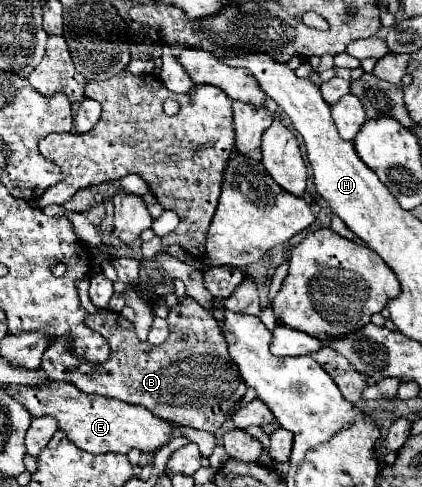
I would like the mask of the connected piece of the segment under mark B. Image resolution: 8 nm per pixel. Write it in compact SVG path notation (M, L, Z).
M184 297L170 309L170 337L162 345L140 341L134 325L110 309L88 313L84 323L108 341L110 357L104 363L90 363L72 353L72 339L70 335L64 335L52 341L42 355L42 369L54 381L72 383L84 393L98 393L142 405L160 419L210 433L222 427L230 417L234 403L242 401L246 393L246 383L236 373L236 363L232 357L222 357L222 349L228 349L228 345L216 319L190 297Z

